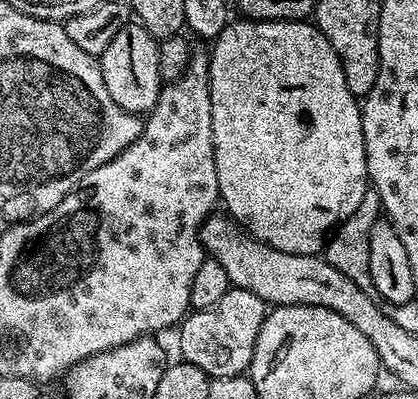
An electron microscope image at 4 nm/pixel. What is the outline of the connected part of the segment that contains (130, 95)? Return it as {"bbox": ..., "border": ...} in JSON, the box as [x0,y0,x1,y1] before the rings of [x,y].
{"bbox":[97,23,161,115],"border":[[[128,23],[113,35],[109,47],[97,58],[99,70],[105,79],[105,87],[109,87],[109,95],[113,95],[113,103],[130,113],[146,115],[157,103],[161,82],[157,67],[157,51],[159,41],[145,31],[138,23]]]}

